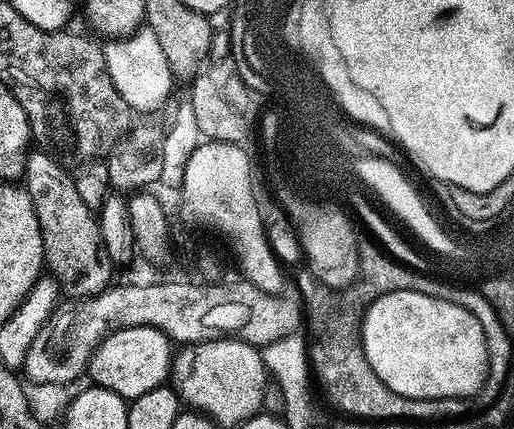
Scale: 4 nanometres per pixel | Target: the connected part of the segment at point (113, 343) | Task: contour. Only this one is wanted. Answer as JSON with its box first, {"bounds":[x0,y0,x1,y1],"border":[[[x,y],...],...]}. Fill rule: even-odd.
{"bounds":[92,326,172,402],"border":[[[136,326],[116,330],[104,337],[94,352],[92,361],[93,383],[100,388],[112,390],[123,400],[129,402],[140,398],[140,394],[148,394],[148,390],[156,390],[167,383],[166,375],[171,375],[170,347],[172,341],[160,330],[148,326]]]}

